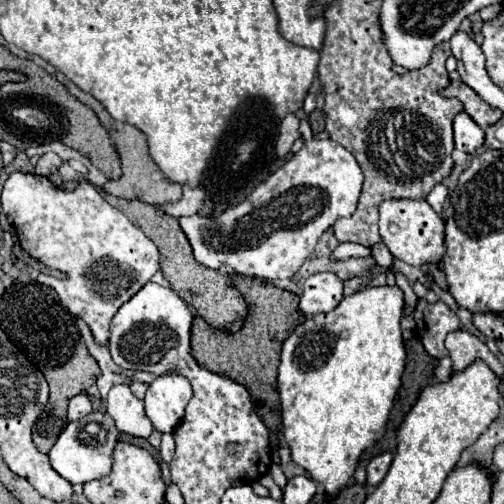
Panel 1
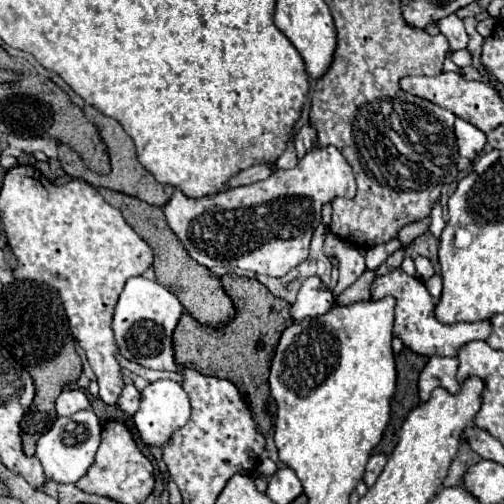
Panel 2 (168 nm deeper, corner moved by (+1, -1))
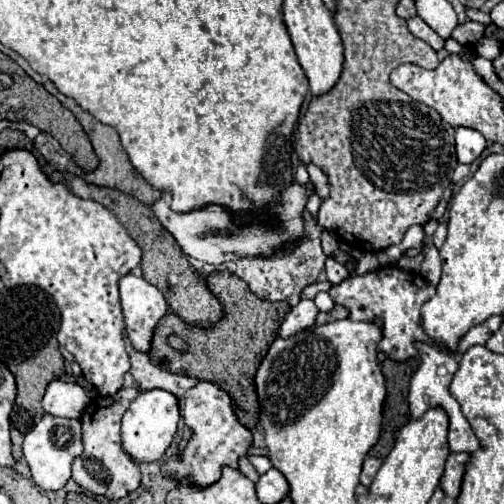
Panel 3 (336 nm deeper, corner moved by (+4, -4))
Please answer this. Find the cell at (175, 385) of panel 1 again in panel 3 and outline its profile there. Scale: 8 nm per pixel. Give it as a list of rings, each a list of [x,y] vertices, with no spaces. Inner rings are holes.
[[[144,390],[138,398],[130,404],[128,412],[122,418],[122,448],[136,460],[136,462],[156,462],[164,456],[166,448],[170,446],[176,426],[180,420],[178,412],[178,398],[166,390]]]

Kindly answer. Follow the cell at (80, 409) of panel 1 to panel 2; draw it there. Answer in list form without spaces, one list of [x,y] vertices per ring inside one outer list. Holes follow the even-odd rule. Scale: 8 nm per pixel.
[[[65,389],[59,393],[57,401],[55,401],[55,411],[57,415],[73,415],[81,409],[89,407],[89,399],[85,395],[85,391],[81,389]]]

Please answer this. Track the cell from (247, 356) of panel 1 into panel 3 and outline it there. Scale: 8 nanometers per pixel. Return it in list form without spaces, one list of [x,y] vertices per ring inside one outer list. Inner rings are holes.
[[[214,272],[208,276],[208,288],[218,296],[218,300],[226,308],[226,316],[222,320],[206,330],[190,328],[180,316],[168,314],[160,324],[156,326],[156,336],[152,338],[152,352],[150,358],[156,366],[168,370],[168,372],[180,372],[194,380],[208,380],[224,388],[228,396],[234,400],[234,410],[240,416],[240,422],[254,430],[260,416],[258,396],[256,396],[256,384],[254,376],[262,362],[262,358],[268,352],[268,338],[264,334],[264,322],[268,318],[268,310],[274,302],[260,300],[254,292],[250,292],[248,284],[240,280],[238,276],[230,272]],[[178,334],[186,340],[188,350],[186,352],[174,352],[174,348],[168,344],[168,336]]]

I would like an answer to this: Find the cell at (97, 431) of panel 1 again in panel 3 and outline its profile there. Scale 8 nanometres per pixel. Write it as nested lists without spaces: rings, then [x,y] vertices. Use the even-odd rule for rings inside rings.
[[[44,416],[24,438],[24,458],[28,460],[30,472],[34,482],[42,490],[60,490],[72,478],[72,462],[84,450],[82,446],[82,424],[78,418],[58,418],[58,416]]]

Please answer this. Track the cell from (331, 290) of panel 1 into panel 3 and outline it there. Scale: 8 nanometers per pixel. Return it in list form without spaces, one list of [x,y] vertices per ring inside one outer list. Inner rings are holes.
[[[310,298],[300,300],[300,304],[294,306],[288,312],[286,320],[282,322],[280,336],[294,336],[296,332],[300,332],[304,328],[310,328],[316,322],[316,314],[318,314],[318,308],[316,308],[314,300],[310,300]]]

